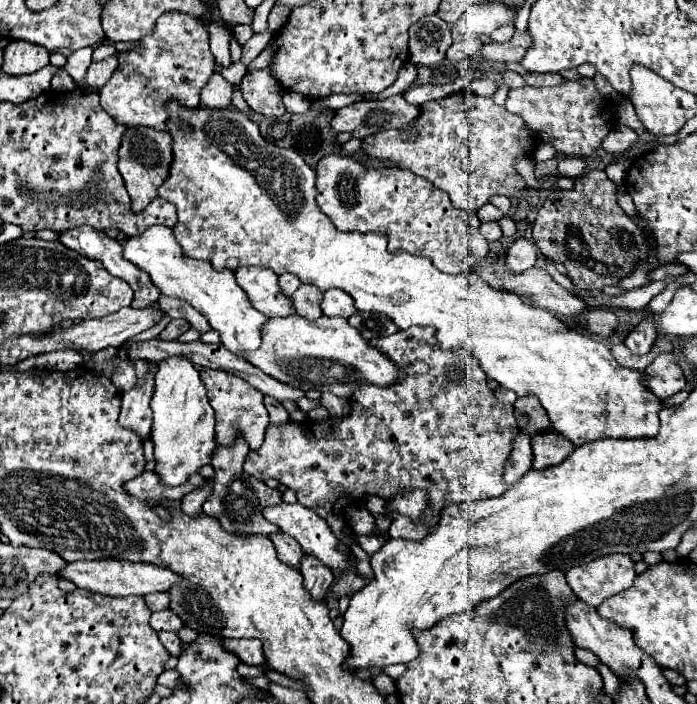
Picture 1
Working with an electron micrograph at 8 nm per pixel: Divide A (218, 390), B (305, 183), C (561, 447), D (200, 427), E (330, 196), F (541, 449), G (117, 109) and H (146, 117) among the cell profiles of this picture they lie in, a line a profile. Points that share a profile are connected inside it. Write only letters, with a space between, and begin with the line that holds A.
A
B
C F
D
E
G H

